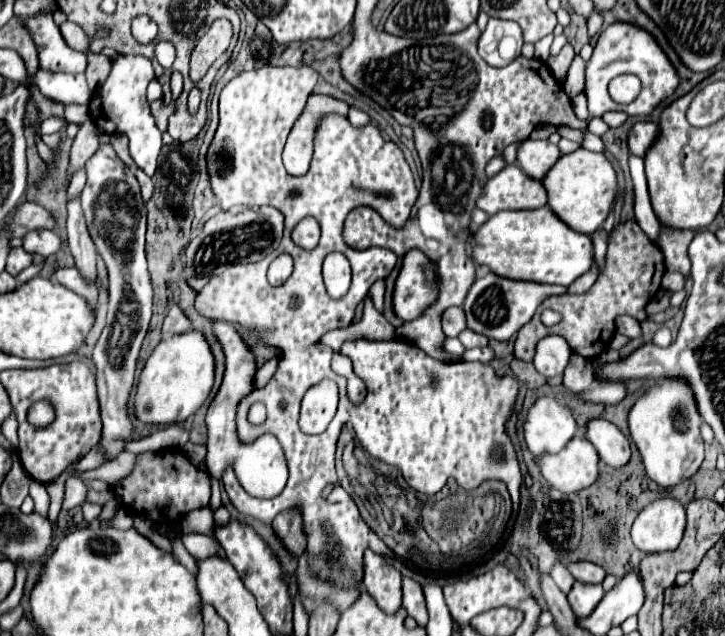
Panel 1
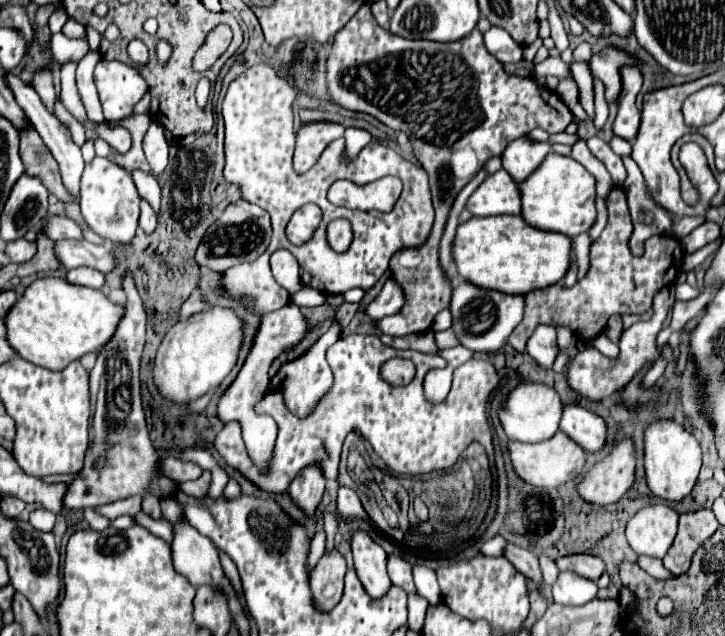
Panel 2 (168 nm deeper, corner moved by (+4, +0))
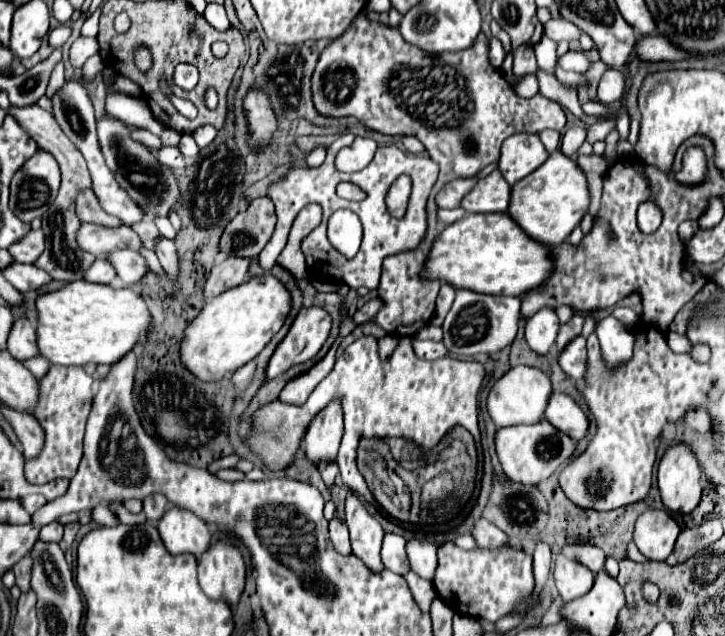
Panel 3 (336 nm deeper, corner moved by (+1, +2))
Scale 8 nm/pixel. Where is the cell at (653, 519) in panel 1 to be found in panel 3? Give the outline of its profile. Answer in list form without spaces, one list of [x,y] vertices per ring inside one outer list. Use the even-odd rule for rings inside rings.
[[[660,509],[644,511],[634,527],[634,543],[650,561],[666,561],[674,549],[680,525]]]

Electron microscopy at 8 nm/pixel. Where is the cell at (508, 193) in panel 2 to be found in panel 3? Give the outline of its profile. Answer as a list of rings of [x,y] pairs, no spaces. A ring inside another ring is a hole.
[[[496,169],[488,177],[478,179],[478,183],[464,195],[462,209],[468,213],[498,213],[508,209],[508,201],[510,185]]]

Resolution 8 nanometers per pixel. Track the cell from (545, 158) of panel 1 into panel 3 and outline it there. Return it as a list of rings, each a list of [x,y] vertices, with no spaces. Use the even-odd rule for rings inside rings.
[[[522,133],[506,139],[506,145],[502,145],[498,169],[508,181],[508,185],[514,185],[516,181],[536,171],[546,159],[548,151],[544,149],[540,137]]]

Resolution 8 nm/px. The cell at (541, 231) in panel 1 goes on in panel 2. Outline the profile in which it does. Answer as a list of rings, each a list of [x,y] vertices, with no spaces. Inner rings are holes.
[[[521,215],[471,217],[457,227],[453,255],[459,273],[467,281],[485,289],[521,295],[531,289],[559,283],[573,263],[573,247],[567,235],[537,229]]]

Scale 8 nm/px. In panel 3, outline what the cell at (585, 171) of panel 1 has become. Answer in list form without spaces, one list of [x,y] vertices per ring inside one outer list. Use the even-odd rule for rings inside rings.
[[[554,151],[542,169],[536,169],[530,177],[518,181],[510,193],[508,215],[520,225],[520,229],[546,247],[556,247],[568,239],[572,229],[582,221],[590,205],[586,177],[582,169],[570,157]]]

